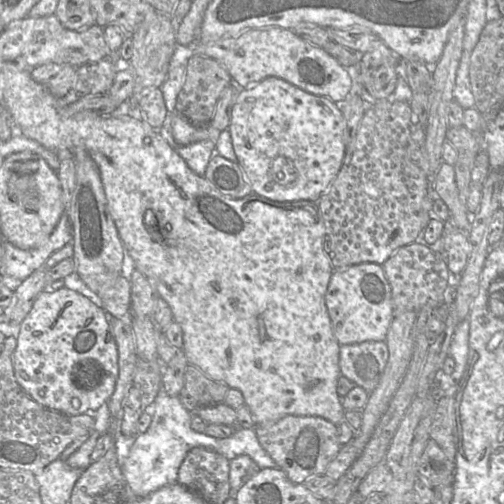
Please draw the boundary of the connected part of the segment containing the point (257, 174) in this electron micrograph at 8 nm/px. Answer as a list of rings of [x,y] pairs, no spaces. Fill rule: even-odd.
[[[267,77],[238,90],[228,130],[237,162],[254,193],[282,203],[318,201],[338,175],[345,158],[345,120],[340,104],[306,92],[278,78]]]

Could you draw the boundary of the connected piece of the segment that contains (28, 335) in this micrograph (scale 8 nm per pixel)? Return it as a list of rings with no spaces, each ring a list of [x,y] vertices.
[[[65,286],[53,292],[42,292],[20,323],[13,366],[18,384],[38,404],[66,415],[97,410],[113,394],[119,372],[118,350],[110,332],[107,311],[83,294]]]

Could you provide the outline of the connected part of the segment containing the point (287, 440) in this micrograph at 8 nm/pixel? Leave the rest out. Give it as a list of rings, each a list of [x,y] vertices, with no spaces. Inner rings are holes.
[[[287,415],[272,424],[256,425],[255,432],[262,448],[294,483],[303,483],[310,476],[324,474],[342,447],[337,424],[319,416]]]

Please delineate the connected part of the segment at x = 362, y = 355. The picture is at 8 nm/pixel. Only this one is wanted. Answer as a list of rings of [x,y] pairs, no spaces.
[[[386,341],[340,345],[339,368],[356,386],[371,393],[378,385],[388,361]]]

